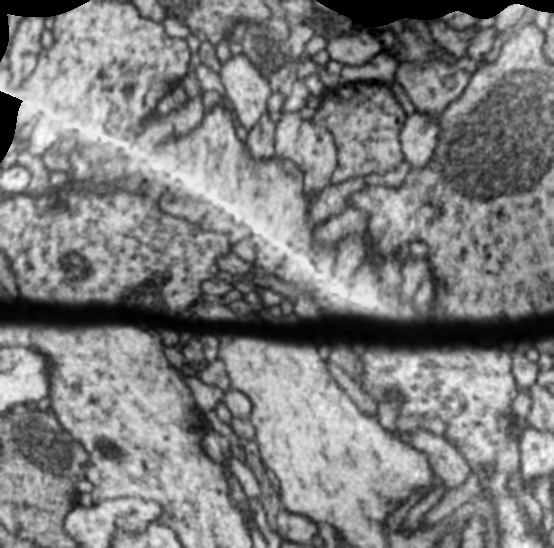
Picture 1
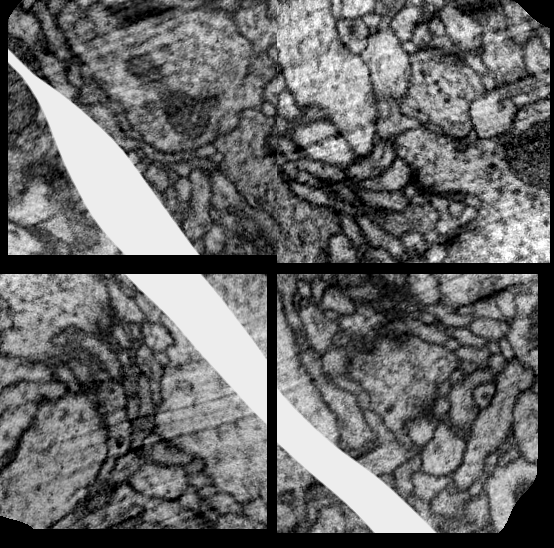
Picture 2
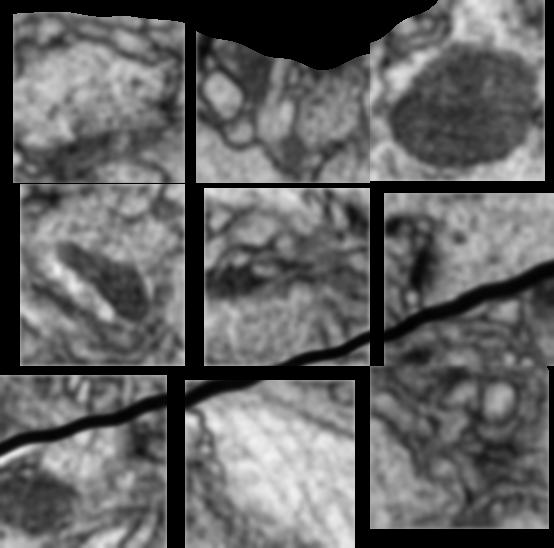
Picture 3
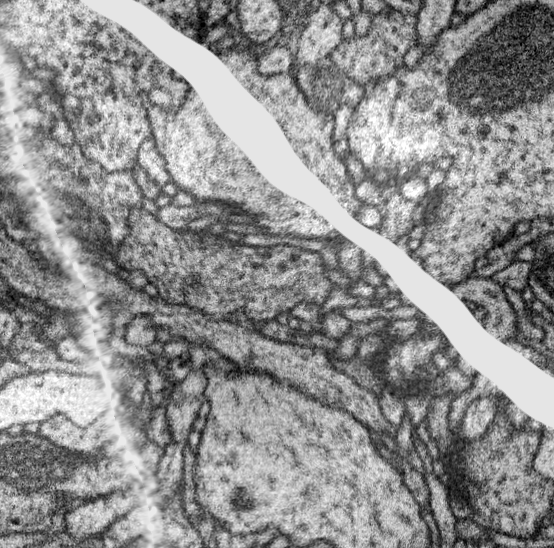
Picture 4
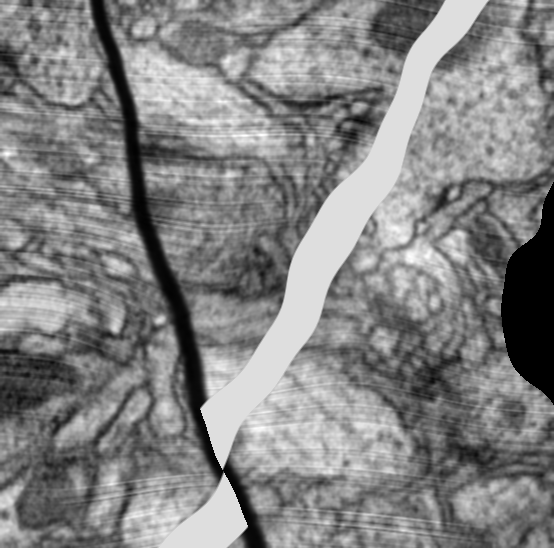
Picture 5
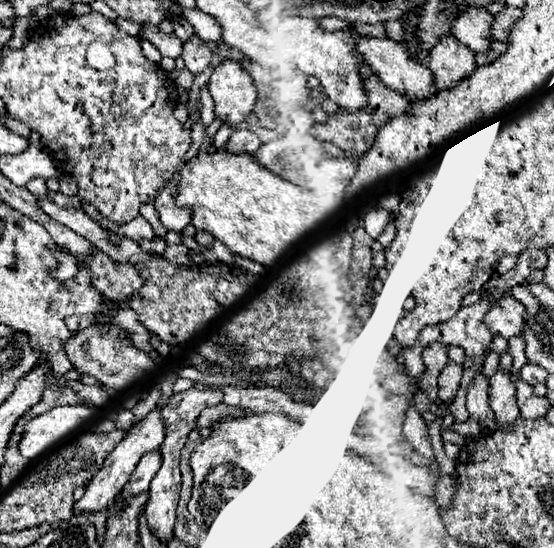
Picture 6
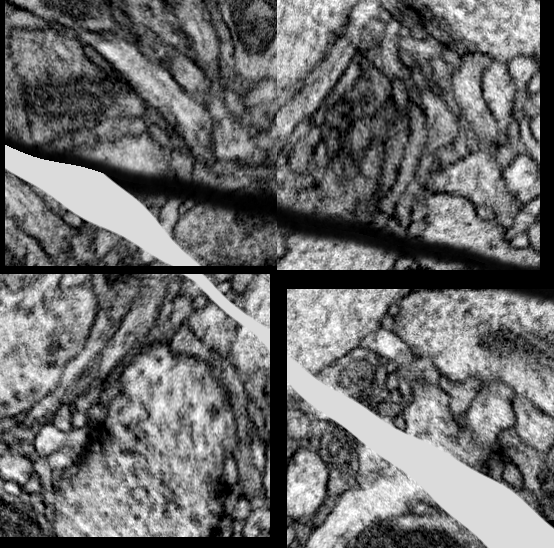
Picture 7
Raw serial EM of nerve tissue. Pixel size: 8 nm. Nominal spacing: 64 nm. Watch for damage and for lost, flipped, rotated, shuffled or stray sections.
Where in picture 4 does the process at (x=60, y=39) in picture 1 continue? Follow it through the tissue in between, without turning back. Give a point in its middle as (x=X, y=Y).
(x=97, y=28)

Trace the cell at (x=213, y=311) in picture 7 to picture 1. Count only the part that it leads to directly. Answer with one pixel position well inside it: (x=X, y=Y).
(x=212, y=223)

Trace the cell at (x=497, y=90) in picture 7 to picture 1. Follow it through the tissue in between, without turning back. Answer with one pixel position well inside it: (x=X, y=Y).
(x=539, y=450)

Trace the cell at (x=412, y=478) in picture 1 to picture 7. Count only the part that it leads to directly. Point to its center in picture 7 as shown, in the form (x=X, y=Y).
(x=284, y=10)

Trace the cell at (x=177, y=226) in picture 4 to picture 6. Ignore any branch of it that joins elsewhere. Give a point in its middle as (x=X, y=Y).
(x=180, y=254)

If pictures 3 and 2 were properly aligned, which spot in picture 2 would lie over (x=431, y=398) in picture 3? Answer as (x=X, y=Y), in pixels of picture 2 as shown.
(x=387, y=418)

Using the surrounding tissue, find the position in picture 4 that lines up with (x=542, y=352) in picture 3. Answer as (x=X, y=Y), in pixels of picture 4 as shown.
(x=542, y=316)

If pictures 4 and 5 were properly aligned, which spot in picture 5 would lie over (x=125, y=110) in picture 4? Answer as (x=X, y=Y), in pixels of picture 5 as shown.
(x=77, y=52)

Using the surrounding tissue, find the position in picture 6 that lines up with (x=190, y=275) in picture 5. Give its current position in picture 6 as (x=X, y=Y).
(x=249, y=344)

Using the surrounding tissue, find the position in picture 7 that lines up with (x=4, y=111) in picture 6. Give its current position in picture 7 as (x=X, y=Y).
(x=60, y=491)

